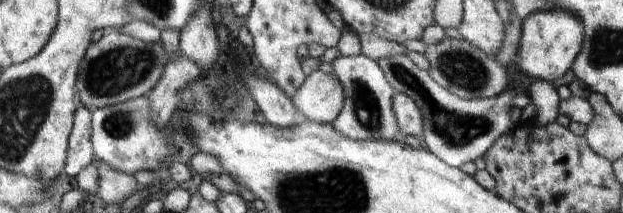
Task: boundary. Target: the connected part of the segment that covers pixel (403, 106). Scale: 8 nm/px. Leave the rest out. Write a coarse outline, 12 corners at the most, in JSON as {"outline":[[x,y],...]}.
{"outline":[[395,94],[401,137],[421,139],[423,118],[408,95]]}

